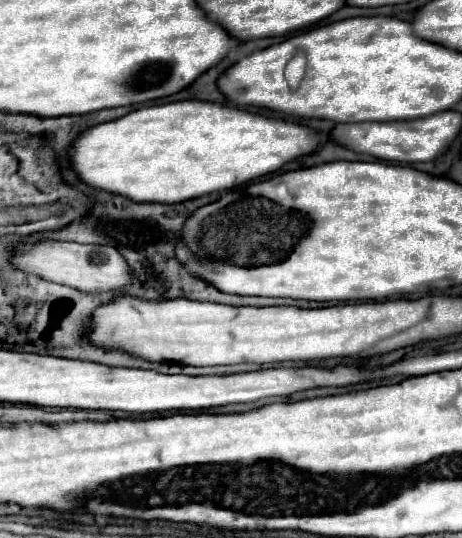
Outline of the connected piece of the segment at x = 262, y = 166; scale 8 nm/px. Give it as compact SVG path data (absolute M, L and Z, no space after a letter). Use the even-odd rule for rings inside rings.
M178 101L142 107L116 121L100 123L90 131L82 131L82 135L78 135L78 139L70 145L68 159L78 179L92 189L106 189L114 195L126 195L126 199L134 199L138 203L180 203L212 191L232 189L250 179L274 173L284 163L316 151L322 139L328 139L328 133L322 135L298 123L268 119L264 115L254 115L218 103Z

